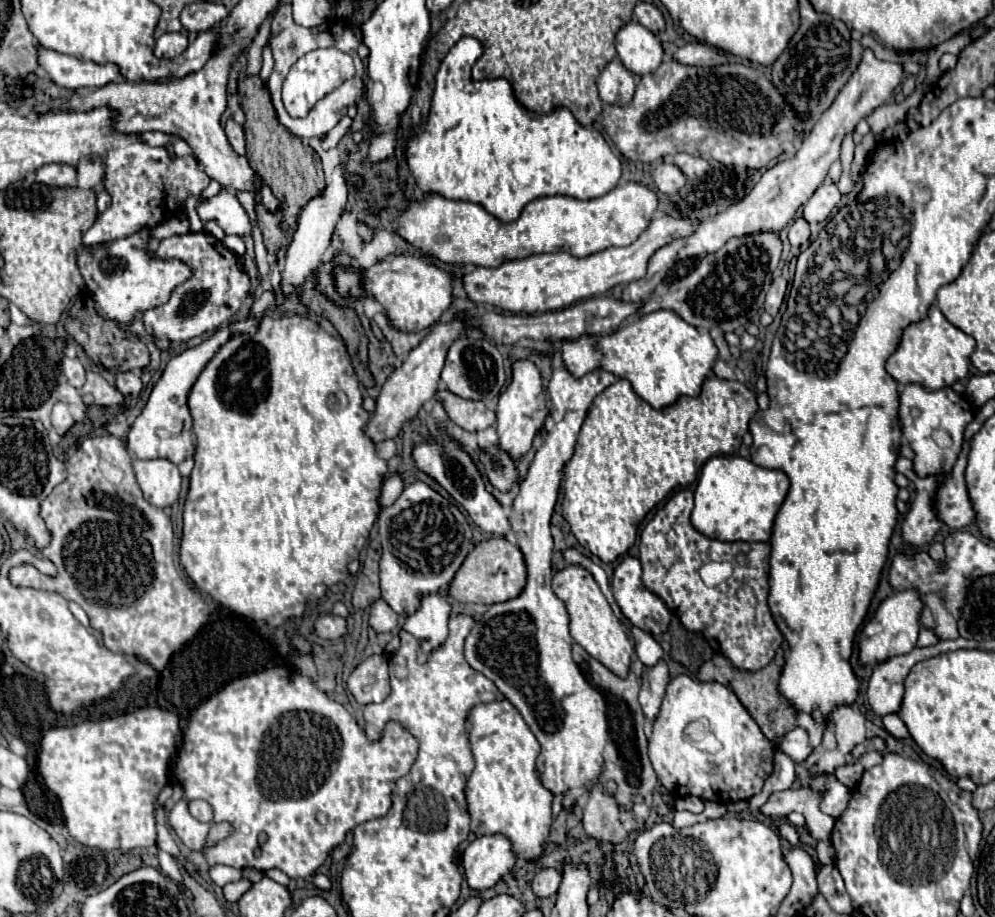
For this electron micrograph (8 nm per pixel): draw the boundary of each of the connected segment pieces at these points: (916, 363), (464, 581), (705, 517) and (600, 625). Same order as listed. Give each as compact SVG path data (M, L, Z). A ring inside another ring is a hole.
M931 306L927 318L911 324L899 342L899 348L887 360L887 372L901 384L919 384L925 390L941 390L969 374L969 356L975 350L975 338L953 326L937 306Z
M491 538L475 544L467 554L465 562L457 570L449 584L449 596L457 602L477 602L477 604L497 604L519 596L523 584L527 582L527 568L523 564L523 554L507 538Z
M713 456L705 462L697 488L691 524L705 536L731 542L769 542L773 520L787 496L789 478L779 470L755 466L741 456Z
M577 564L565 566L563 570L555 572L555 576L553 576L553 592L567 606L569 620L571 620L569 630L571 630L573 640L577 644L581 644L595 660L599 660L603 666L607 666L613 674L617 674L619 678L627 676L631 654L633 654L633 644L627 638L625 630L621 628L619 620L615 618L611 606L607 604L607 598L601 594L591 572L587 572L583 566L577 566Z

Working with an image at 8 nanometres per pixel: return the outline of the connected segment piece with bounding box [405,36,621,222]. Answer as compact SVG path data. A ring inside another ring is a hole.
M463 36L443 58L437 76L431 110L421 118L413 136L407 140L407 164L411 176L423 192L439 192L449 200L469 200L481 204L491 216L501 222L517 220L525 204L541 196L571 196L591 200L613 190L621 178L621 162L611 152L605 138L595 128L581 126L567 108L557 108L549 114L537 114L523 108L505 78L473 80L471 68L483 54L483 44L477 38Z

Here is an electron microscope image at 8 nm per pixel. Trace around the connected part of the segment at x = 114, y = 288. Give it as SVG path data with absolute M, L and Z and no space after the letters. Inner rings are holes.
M143 230L129 238L83 246L77 252L77 266L103 318L129 324L137 312L165 304L171 290L191 276L191 270L179 260L155 260L153 256L145 254L147 240L149 230Z

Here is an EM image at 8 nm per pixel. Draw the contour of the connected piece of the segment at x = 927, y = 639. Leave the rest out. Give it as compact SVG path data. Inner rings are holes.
M921 628L918 640L917 640L917 647L929 647L932 645L937 644L939 639L935 636L933 630L929 630L928 628Z

